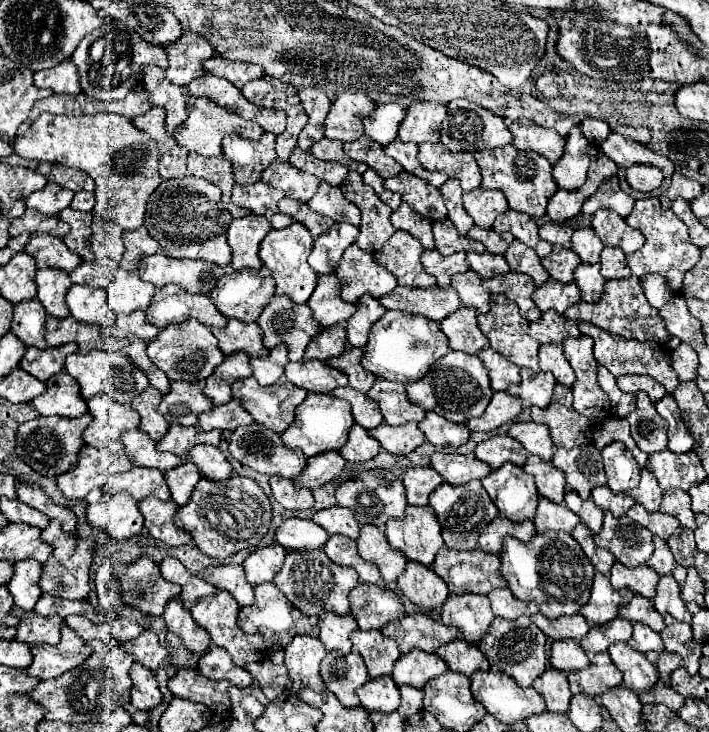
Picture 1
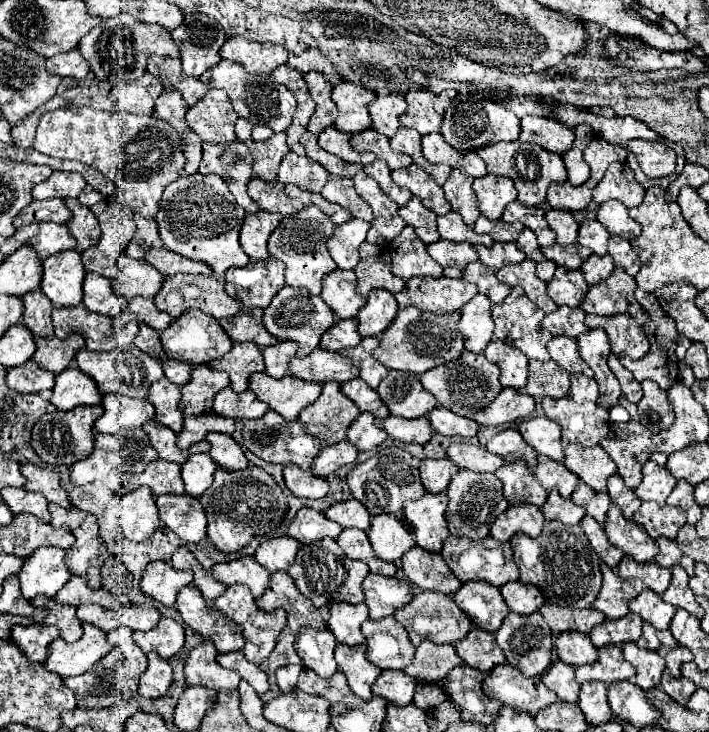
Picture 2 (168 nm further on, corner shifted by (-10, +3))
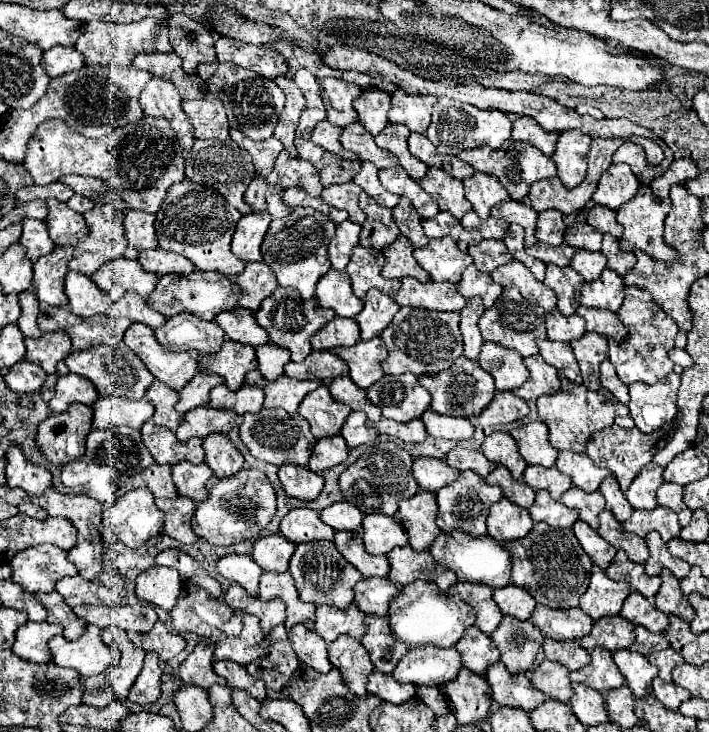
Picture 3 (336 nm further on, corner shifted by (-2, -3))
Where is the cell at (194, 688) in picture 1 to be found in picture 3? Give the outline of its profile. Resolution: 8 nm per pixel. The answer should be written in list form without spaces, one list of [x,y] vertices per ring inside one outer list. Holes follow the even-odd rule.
[[[202,639],[180,665],[180,679],[186,685],[196,685],[202,689],[210,689],[214,683],[226,685],[226,679],[218,677],[212,669],[212,659],[214,659],[212,653],[214,653],[214,641]]]

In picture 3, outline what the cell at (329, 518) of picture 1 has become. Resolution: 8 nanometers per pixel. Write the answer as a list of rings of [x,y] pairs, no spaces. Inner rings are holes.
[[[338,501],[330,507],[326,507],[320,513],[320,519],[330,525],[334,531],[354,531],[358,533],[362,529],[362,513],[358,507],[350,505],[348,501]]]

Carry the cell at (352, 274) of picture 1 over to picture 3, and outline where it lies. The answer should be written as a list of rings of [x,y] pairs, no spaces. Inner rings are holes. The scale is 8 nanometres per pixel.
[[[354,247],[350,263],[346,267],[346,273],[352,281],[352,291],[356,297],[364,297],[368,289],[378,289],[384,295],[394,297],[398,293],[400,281],[398,279],[384,279],[380,275],[380,269],[384,265],[384,255],[378,249],[370,247]]]

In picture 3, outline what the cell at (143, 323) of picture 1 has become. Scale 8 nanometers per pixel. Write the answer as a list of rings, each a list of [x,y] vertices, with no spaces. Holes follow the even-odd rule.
[[[126,293],[120,301],[116,301],[110,309],[110,317],[128,317],[132,323],[142,323],[148,325],[150,329],[158,329],[166,323],[166,317],[146,307],[146,301],[136,293]]]

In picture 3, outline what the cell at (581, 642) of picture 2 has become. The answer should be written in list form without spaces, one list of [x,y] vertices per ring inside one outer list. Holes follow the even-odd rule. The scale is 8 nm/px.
[[[546,637],[542,649],[548,661],[560,663],[570,671],[582,669],[586,663],[590,663],[590,653],[580,647],[580,641],[556,641]]]

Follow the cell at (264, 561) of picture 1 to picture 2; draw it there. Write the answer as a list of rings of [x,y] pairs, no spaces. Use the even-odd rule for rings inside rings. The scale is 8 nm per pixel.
[[[274,537],[274,539],[264,541],[256,549],[254,557],[262,567],[274,573],[274,571],[282,571],[294,565],[298,549],[300,549],[300,543],[294,541],[292,537]]]

